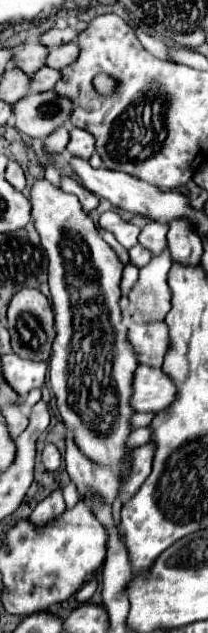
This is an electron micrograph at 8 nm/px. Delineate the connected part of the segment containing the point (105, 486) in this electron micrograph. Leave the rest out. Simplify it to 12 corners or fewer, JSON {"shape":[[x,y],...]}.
{"shape":[[66,439],[64,461],[80,501],[96,495],[108,505],[120,481]]}

